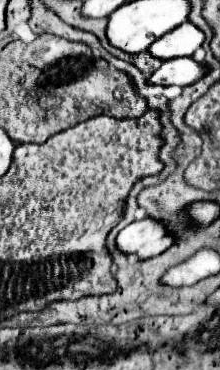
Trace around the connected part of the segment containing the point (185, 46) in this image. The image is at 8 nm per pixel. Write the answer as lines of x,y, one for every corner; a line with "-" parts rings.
183,23
181,27
169,31
169,35
157,39
157,43
151,43
147,51
151,53
151,57
161,61
175,57
191,57
201,47
203,39
203,33
195,25

